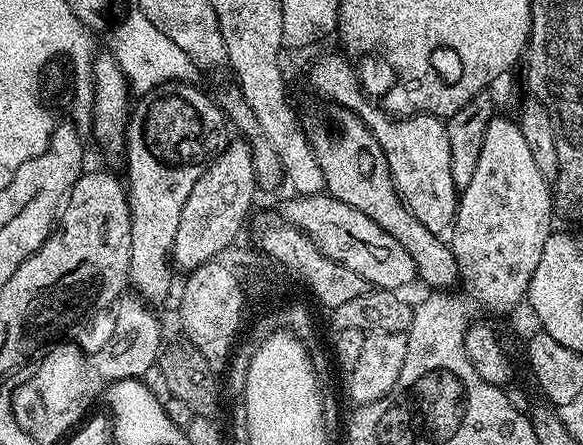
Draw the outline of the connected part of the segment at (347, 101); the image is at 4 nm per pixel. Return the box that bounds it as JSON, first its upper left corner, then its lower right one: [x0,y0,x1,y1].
[309,53,459,235]

